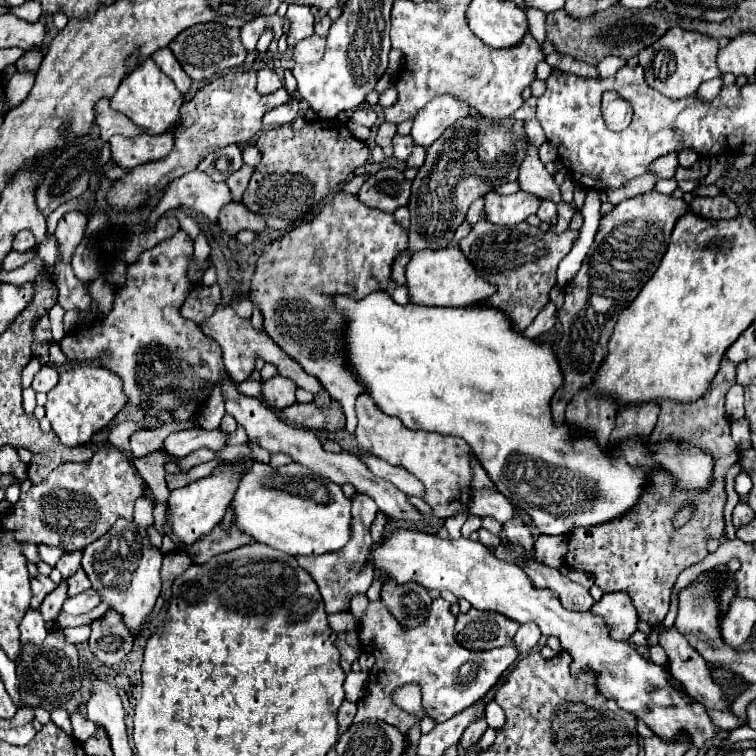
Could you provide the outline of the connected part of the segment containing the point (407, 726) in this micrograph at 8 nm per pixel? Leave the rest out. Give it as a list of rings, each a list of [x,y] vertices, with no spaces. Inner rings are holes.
[[[442,597],[432,601],[428,619],[414,629],[402,627],[392,613],[382,605],[382,601],[372,601],[360,619],[360,645],[364,653],[374,657],[374,667],[368,673],[368,691],[358,701],[358,713],[354,723],[366,719],[382,719],[402,731],[408,737],[408,731],[420,725],[420,715],[410,715],[394,705],[394,691],[406,683],[416,683],[422,689],[422,707],[424,715],[432,717],[436,723],[444,723],[462,709],[474,705],[482,699],[502,677],[502,673],[516,663],[520,653],[512,643],[488,651],[468,651],[458,645],[452,637],[454,615],[450,613],[450,603]]]

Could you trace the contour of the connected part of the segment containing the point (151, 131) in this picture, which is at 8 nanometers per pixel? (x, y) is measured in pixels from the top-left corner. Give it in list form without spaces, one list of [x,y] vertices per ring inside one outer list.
[[[136,55],[128,59],[128,65],[134,67],[128,77],[120,83],[118,91],[112,97],[112,107],[120,113],[124,113],[134,125],[138,125],[148,135],[162,135],[176,129],[180,119],[180,107],[184,103],[184,95],[176,89],[172,79],[168,79],[160,67],[152,59],[146,59],[142,65],[138,65]]]

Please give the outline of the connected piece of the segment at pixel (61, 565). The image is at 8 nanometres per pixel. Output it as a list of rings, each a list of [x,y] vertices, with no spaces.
[[[80,551],[66,553],[66,555],[56,563],[56,569],[64,575],[64,579],[68,579],[72,573],[76,573],[76,571],[80,569],[80,559],[82,559],[82,553],[80,553]]]

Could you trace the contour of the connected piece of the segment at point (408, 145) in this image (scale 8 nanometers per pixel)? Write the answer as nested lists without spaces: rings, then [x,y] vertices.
[[[394,135],[394,157],[406,161],[414,149],[414,141],[410,135]]]

